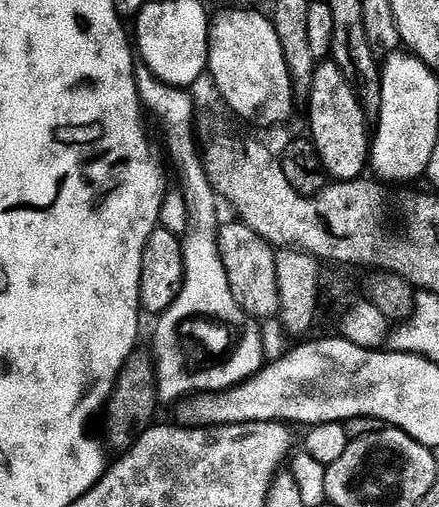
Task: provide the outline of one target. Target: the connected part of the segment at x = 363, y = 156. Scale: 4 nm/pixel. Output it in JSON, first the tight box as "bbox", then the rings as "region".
{"bbox":[308,62,370,181],"region":[[[320,62],[310,85],[312,97],[308,100],[308,120],[312,123],[310,139],[333,181],[359,180],[369,167],[370,117],[346,74],[335,62]]]}

